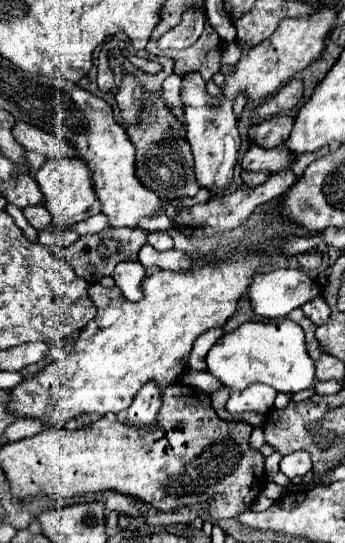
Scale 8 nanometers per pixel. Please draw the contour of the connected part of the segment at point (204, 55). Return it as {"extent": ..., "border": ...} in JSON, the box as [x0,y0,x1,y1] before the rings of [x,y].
{"extent":[168,28,224,82],"border":[[[208,28],[204,30],[204,34],[198,38],[196,44],[192,44],[188,50],[172,50],[172,54],[168,54],[170,58],[174,58],[174,74],[184,74],[190,70],[198,70],[202,74],[202,78],[206,82],[210,82],[214,78],[216,72],[220,72],[222,66],[222,52],[224,46],[216,44],[216,30]]]}

